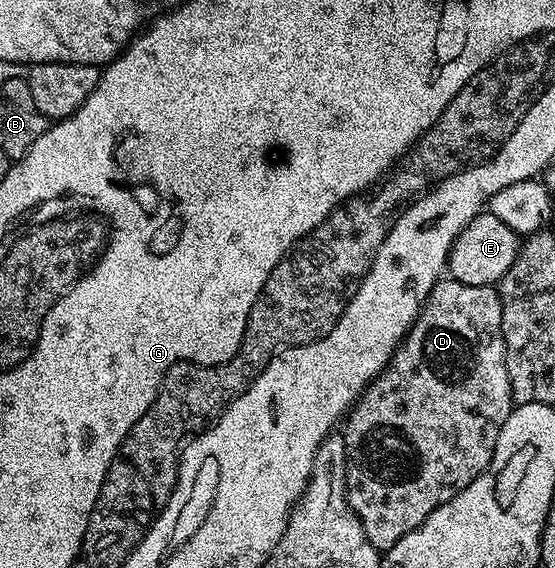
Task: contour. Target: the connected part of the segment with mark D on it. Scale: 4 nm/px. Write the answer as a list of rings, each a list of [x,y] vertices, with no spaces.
[[[440,279],[433,287],[431,294],[428,295],[415,322],[408,329],[407,336],[395,349],[391,362],[363,390],[363,394],[360,395],[345,418],[347,429],[344,428],[342,434],[343,441],[347,445],[347,502],[357,515],[359,522],[365,527],[365,535],[369,539],[369,543],[373,543],[373,547],[380,551],[391,549],[393,543],[397,543],[397,539],[401,539],[412,533],[417,527],[421,527],[421,523],[425,523],[425,519],[429,519],[429,515],[433,515],[433,511],[441,503],[453,499],[453,495],[457,495],[465,487],[469,487],[469,483],[473,483],[473,479],[477,479],[477,475],[481,475],[489,467],[497,447],[497,435],[501,435],[501,427],[505,427],[512,411],[511,384],[507,370],[507,349],[503,345],[503,332],[501,331],[501,299],[498,288]]]

